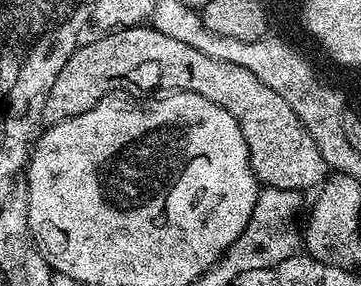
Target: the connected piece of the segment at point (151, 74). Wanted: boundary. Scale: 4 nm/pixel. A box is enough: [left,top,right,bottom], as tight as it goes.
[42,26,329,190]

